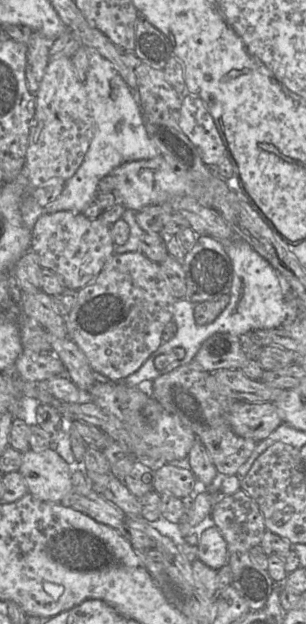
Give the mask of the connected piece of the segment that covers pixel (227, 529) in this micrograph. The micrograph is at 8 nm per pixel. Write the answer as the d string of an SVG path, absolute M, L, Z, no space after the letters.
M241 488L231 495L215 495L211 516L227 542L228 552L249 551L260 545L266 531L258 504Z

